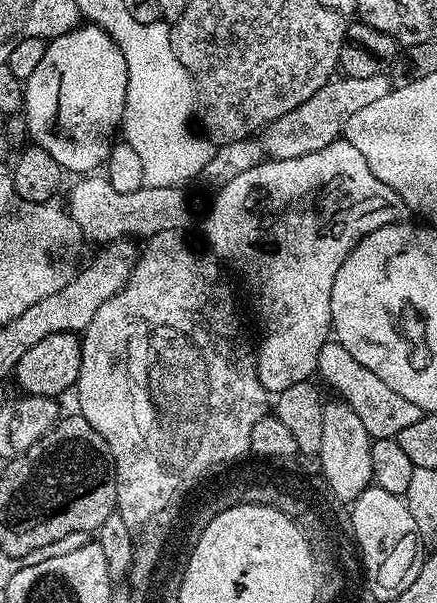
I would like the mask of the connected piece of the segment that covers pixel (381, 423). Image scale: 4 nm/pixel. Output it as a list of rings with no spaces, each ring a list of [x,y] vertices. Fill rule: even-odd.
[[[327,342],[323,350],[319,350],[316,375],[321,376],[320,383],[326,389],[334,388],[337,391],[334,393],[349,404],[355,414],[359,414],[367,434],[373,440],[392,440],[403,430],[407,430],[411,419],[411,406],[407,398],[399,398],[399,394],[395,394],[395,390],[391,390],[391,386],[387,386],[383,378],[371,374],[367,366],[355,362],[355,358],[351,358],[351,354],[347,354],[347,350],[341,344]]]

